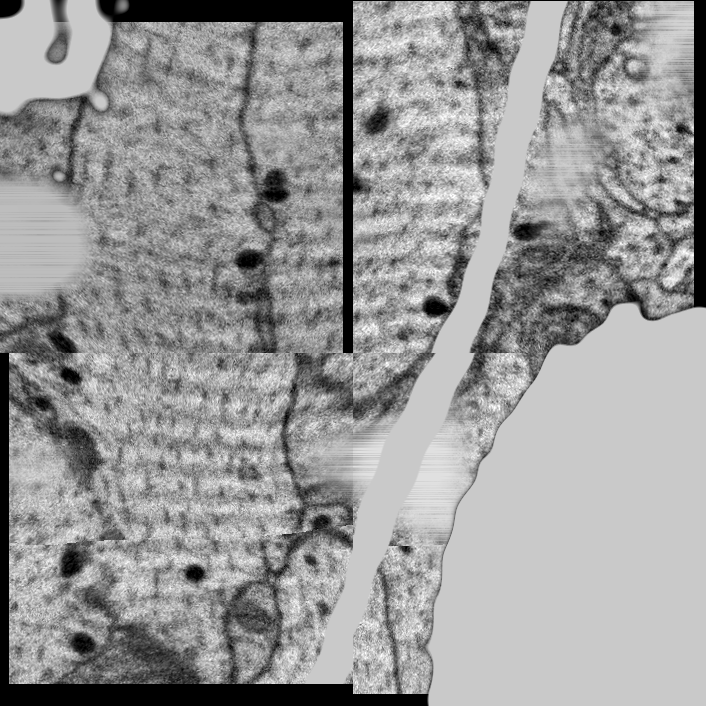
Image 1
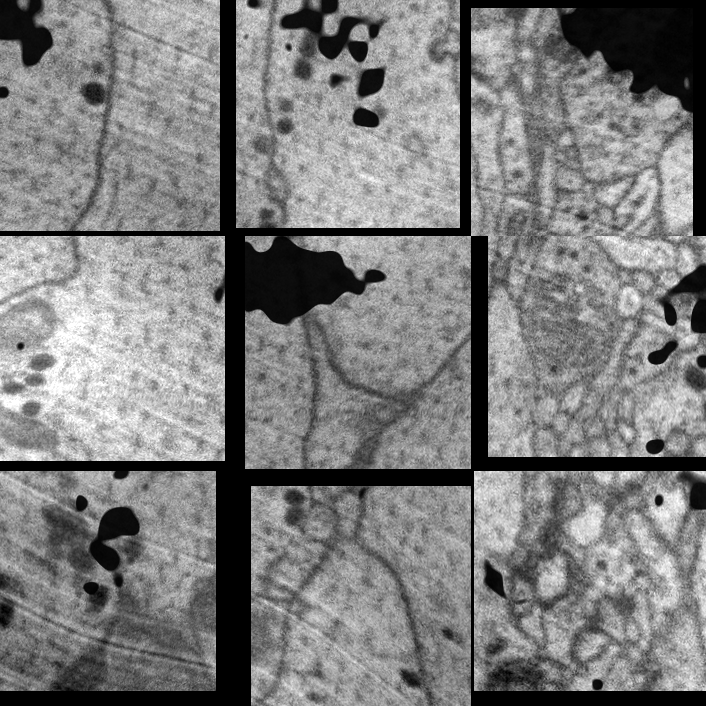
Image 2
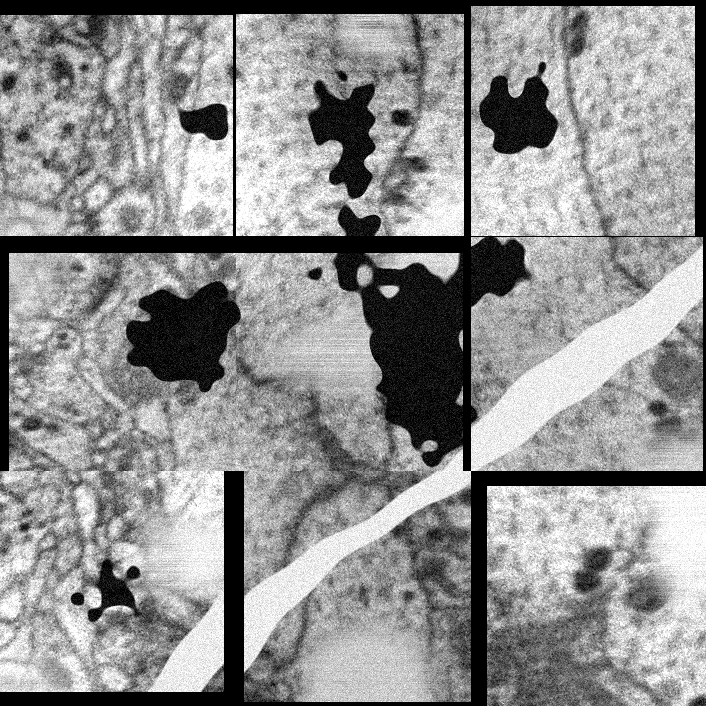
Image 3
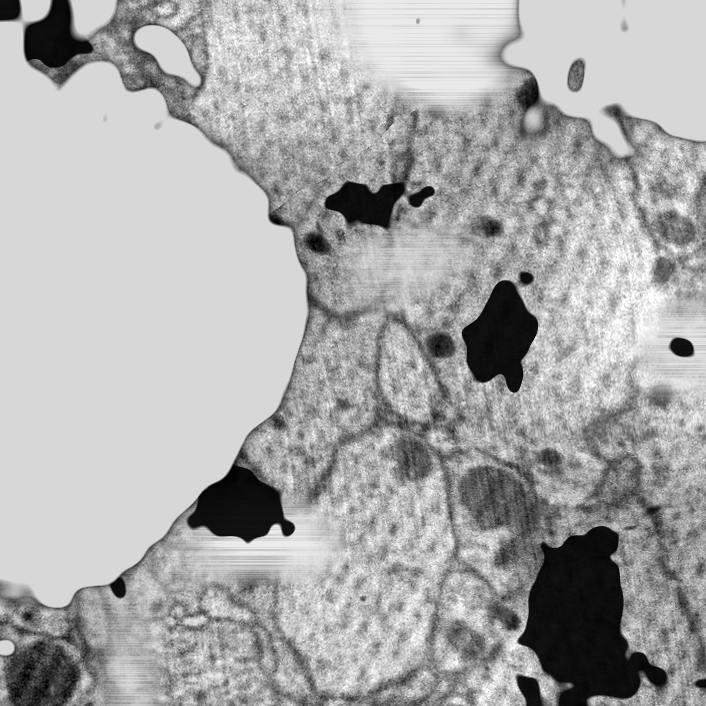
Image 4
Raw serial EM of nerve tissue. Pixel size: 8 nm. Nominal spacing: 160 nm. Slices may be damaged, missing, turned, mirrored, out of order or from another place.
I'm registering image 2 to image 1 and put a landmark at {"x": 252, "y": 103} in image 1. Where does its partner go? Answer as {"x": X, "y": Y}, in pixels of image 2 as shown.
{"x": 272, "y": 64}

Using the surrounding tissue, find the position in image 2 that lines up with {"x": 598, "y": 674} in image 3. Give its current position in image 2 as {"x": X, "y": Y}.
{"x": 114, "y": 618}

